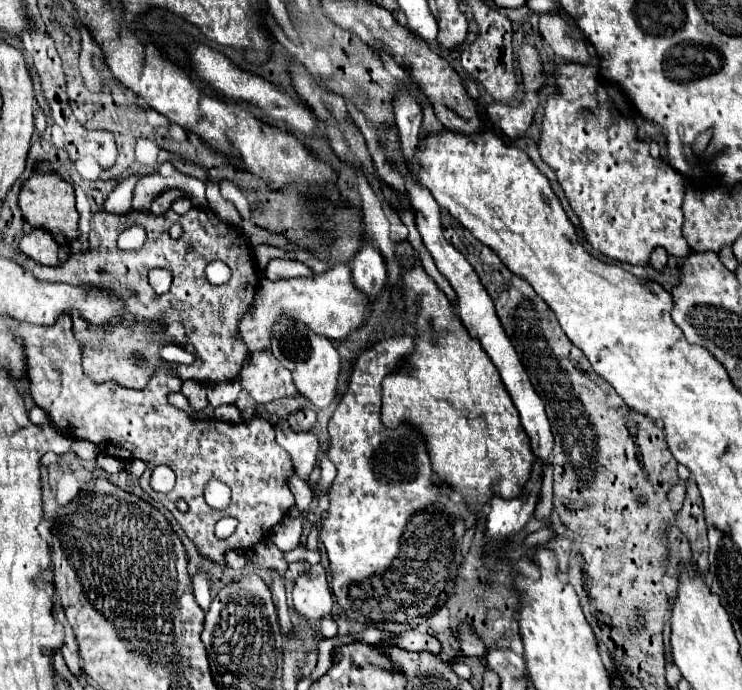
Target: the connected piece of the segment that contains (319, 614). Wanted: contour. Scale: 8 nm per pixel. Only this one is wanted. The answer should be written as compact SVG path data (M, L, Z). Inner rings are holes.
M312 565L310 571L300 575L292 591L292 607L296 615L316 621L328 615L334 607L334 595L330 591L328 571L322 565Z

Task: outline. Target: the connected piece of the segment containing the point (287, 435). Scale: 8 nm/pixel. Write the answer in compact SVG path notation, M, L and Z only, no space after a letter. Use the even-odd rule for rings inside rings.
M280 421L276 427L276 441L278 445L282 445L292 461L294 461L294 469L302 479L308 479L314 463L316 463L316 453L318 453L318 437L308 431L308 433L294 433L286 421Z

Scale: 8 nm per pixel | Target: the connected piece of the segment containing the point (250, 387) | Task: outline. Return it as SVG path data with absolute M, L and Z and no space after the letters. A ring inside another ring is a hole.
M270 351L250 353L238 379L257 403L268 403L296 395L292 373L282 367Z

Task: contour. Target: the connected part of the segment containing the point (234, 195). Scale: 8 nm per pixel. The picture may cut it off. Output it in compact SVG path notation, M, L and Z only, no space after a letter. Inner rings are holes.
M222 179L220 181L220 193L222 193L224 199L228 199L228 201L232 201L236 205L236 209L242 215L242 219L250 219L250 205L248 205L242 189L236 183L232 183L228 179Z

